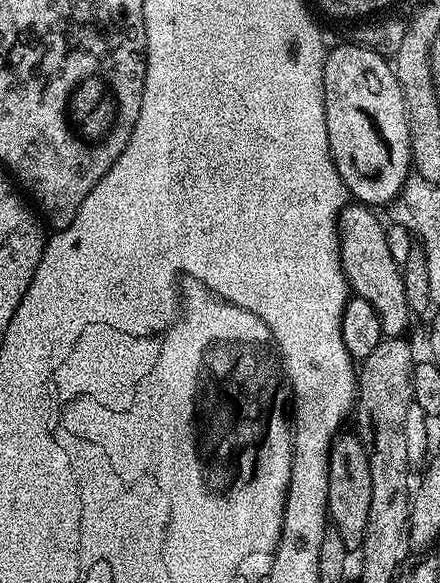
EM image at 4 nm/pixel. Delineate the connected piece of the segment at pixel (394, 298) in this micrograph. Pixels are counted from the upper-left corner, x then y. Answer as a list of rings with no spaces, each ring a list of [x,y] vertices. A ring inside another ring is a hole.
[[[353,202],[340,214],[340,260],[351,294],[370,301],[380,322],[381,332],[388,337],[400,337],[411,325],[414,313],[406,301],[406,289],[400,276],[401,264],[390,255],[386,243],[386,227],[380,224],[371,206]]]

